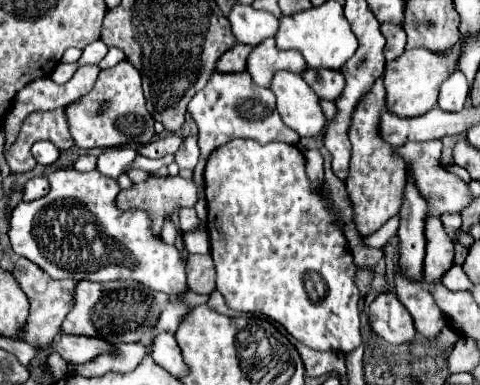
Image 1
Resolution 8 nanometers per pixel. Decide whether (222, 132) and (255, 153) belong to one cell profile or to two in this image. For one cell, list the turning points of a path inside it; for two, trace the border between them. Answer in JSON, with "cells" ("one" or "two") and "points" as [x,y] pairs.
{"cells":"two","points":[[209,157],[216,148],[236,138],[251,138],[252,140],[257,140],[260,144],[268,144],[268,142],[275,141],[281,142]]}

